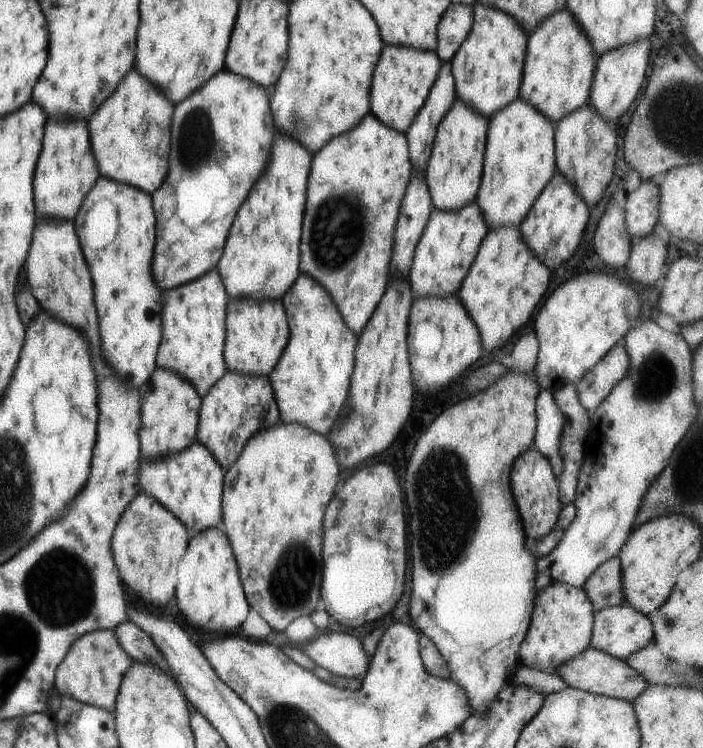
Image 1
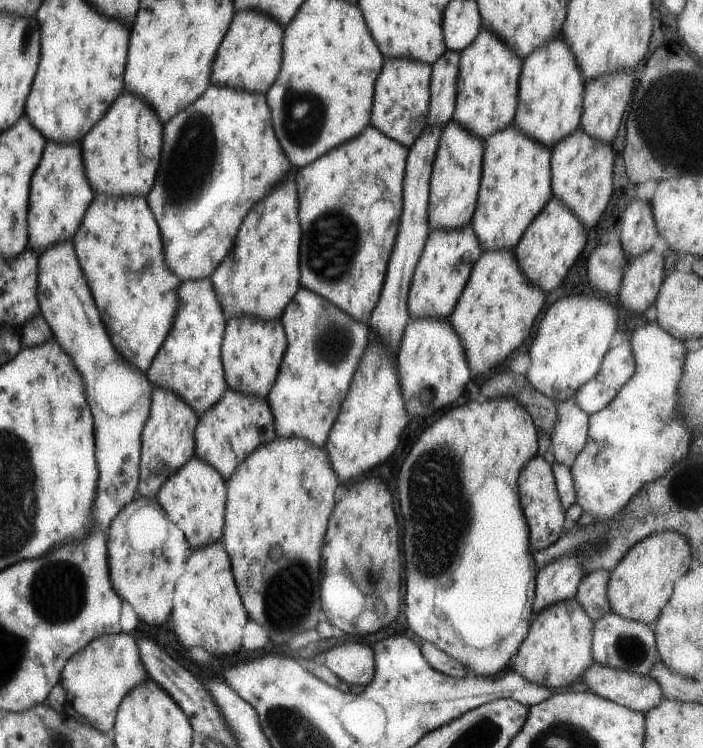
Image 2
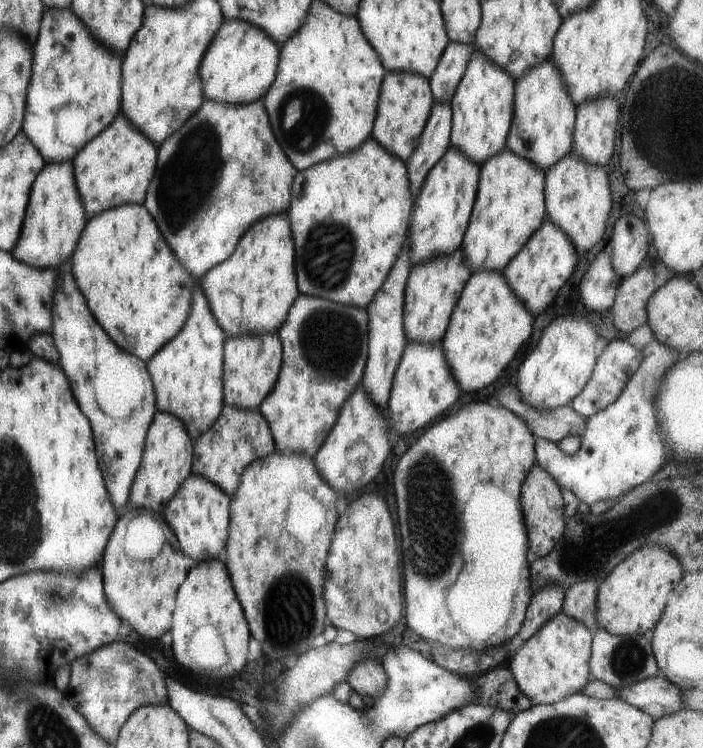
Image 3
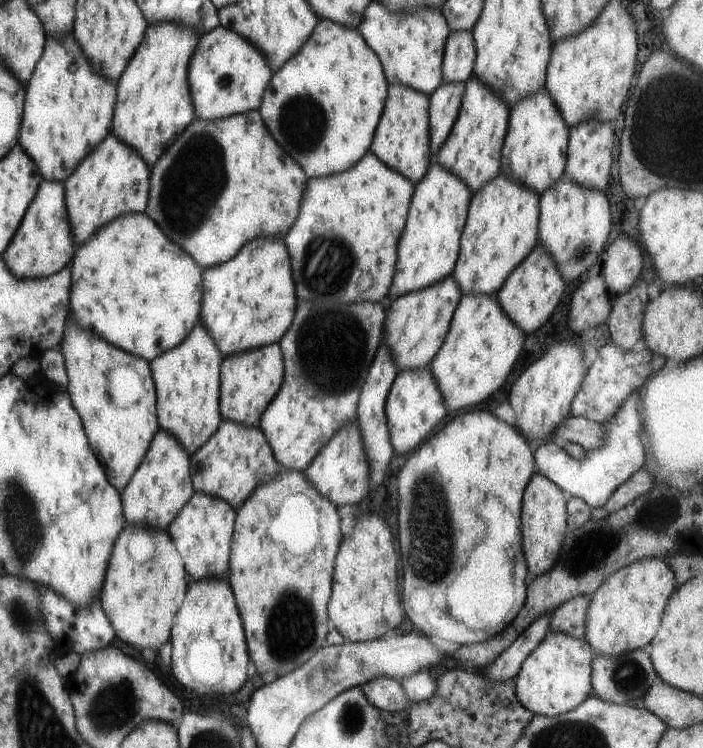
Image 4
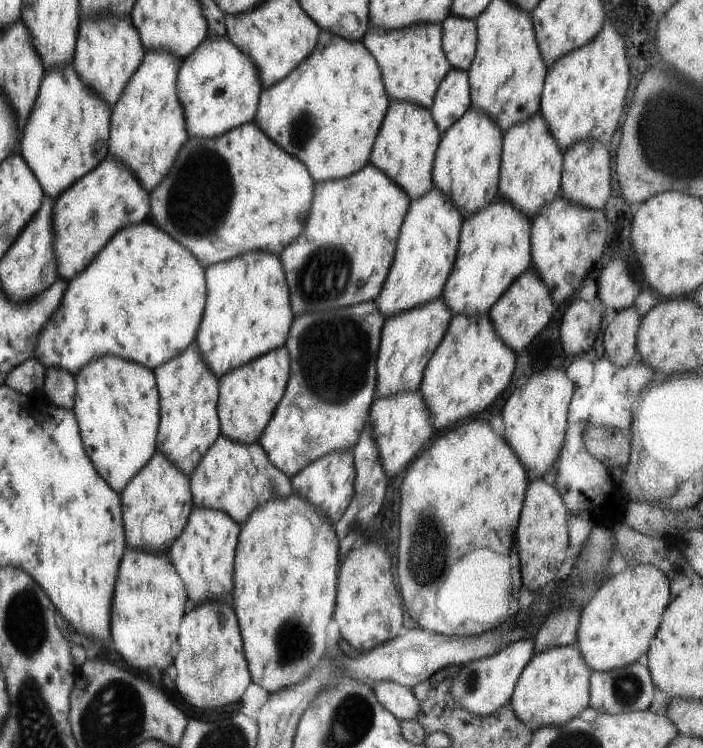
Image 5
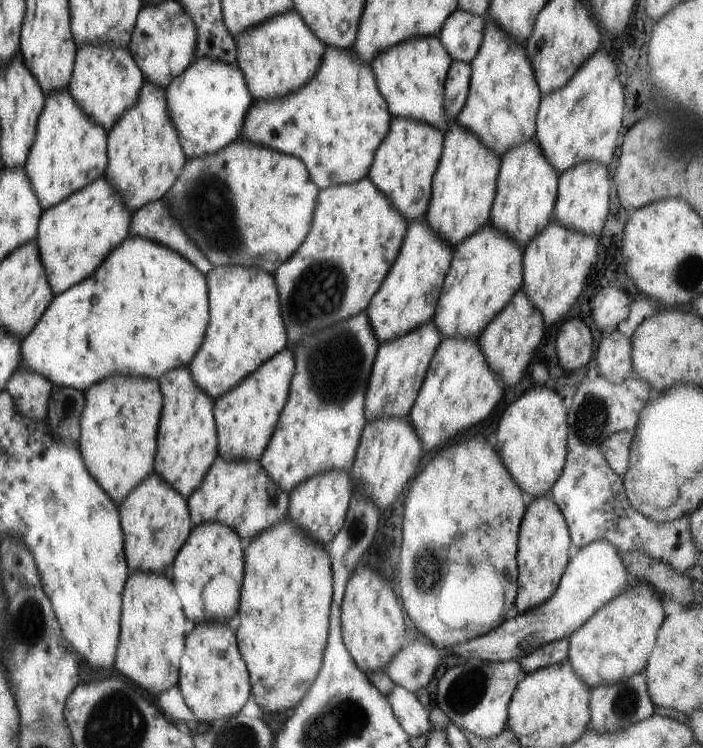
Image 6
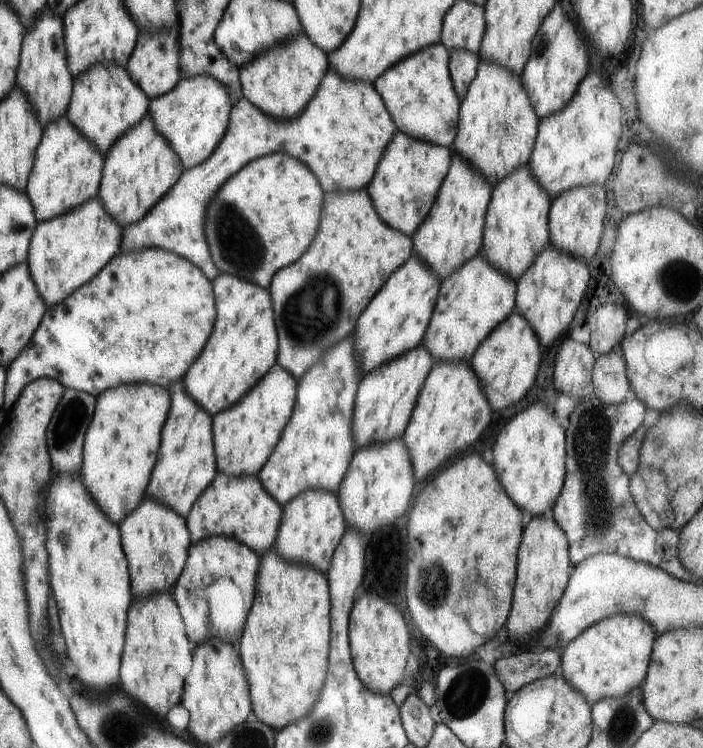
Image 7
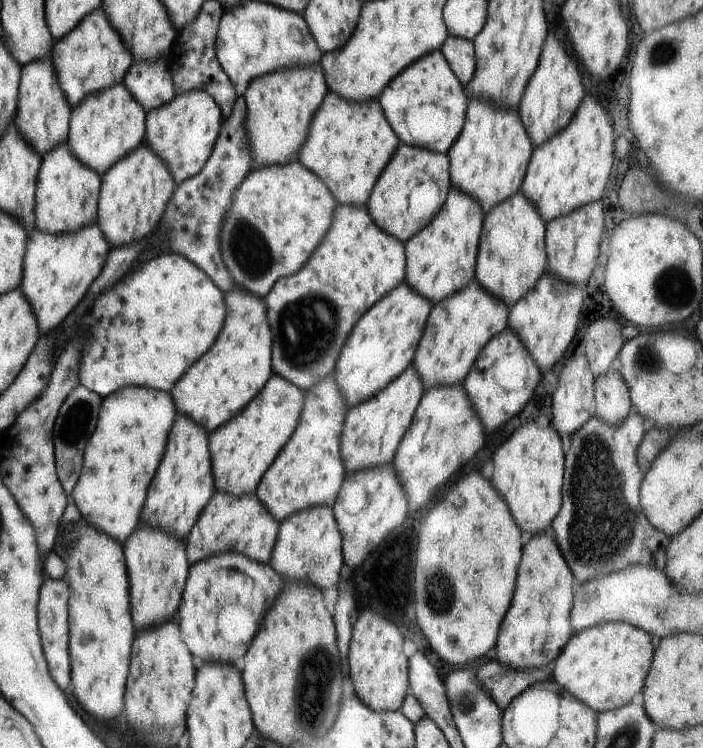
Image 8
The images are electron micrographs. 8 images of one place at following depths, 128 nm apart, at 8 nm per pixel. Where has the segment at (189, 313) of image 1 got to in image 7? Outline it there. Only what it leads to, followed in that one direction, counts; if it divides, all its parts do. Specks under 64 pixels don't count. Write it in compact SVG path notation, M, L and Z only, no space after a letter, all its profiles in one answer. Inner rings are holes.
M181 382L169 386L169 394L170 405L160 432L159 454L145 496L165 506L171 506L174 513L185 519L193 502L211 484L217 472L213 450L212 416L207 414L206 410L201 410L199 405L181 390Z

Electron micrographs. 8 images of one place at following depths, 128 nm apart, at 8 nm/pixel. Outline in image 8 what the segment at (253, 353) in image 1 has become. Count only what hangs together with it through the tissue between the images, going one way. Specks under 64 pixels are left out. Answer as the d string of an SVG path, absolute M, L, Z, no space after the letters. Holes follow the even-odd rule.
M272 374L263 388L224 425L209 433L208 449L214 490L233 497L253 493L261 475L275 460L297 426L304 390L286 378Z

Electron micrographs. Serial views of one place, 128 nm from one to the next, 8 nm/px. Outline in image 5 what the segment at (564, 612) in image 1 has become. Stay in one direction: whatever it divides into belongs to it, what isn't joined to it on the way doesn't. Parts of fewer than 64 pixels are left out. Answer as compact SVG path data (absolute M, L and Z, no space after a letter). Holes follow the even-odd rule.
M560 646L533 653L517 679L509 704L514 717L527 726L531 732L540 727L559 726L577 716L589 704L589 685L591 670L582 660L575 646Z

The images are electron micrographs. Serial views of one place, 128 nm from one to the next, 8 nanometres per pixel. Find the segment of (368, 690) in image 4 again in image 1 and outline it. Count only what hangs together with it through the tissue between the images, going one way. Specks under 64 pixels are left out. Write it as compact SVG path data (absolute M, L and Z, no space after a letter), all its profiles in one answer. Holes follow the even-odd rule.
M325 630L318 633L318 637L305 642L303 650L313 660L317 667L321 667L338 677L363 678L368 662L367 654L363 650L361 641L353 635Z

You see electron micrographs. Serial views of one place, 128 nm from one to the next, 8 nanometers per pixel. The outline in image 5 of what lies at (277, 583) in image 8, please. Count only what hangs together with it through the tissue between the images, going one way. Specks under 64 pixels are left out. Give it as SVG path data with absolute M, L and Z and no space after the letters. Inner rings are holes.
M193 507L188 516L185 526L177 535L177 538L169 545L166 554L169 554L178 577L182 580L182 585L187 590L187 598L193 604L209 601L225 601L231 597L233 588L233 563L234 550L238 541L240 526L231 520L227 514L215 509L201 509Z

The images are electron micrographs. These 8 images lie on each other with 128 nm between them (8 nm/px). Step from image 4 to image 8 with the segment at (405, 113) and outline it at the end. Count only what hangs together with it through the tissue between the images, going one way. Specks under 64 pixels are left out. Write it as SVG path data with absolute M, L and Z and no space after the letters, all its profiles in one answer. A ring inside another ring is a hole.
M400 142L377 177L365 205L379 229L393 234L393 237L404 243L437 214L449 189L449 159L446 153L407 146ZM409 206L419 210L409 212Z

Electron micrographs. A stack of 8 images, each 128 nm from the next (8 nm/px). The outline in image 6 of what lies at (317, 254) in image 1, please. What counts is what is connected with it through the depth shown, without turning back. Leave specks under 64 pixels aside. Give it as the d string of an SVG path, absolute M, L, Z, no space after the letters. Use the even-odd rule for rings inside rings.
M369 178L339 188L319 189L314 210L307 238L273 274L291 350L305 334L365 310L396 259L407 225Z

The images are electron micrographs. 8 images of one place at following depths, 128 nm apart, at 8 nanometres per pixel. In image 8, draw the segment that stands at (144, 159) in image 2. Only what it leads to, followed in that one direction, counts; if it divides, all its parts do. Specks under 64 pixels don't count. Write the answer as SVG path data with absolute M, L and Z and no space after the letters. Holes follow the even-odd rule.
M97 222L62 235L52 235L35 228L28 234L19 287L36 318L40 337L53 331L55 326L64 321L63 318L83 298L85 290L97 278L104 265L111 246L102 237L100 228L96 224Z

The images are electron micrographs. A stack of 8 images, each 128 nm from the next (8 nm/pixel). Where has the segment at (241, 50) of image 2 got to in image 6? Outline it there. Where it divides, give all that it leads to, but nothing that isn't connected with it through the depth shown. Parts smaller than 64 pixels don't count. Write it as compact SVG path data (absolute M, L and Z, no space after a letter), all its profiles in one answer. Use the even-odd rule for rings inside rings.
M194 56L187 68L164 88L166 113L177 131L178 141L187 159L213 154L233 141L241 128L246 110L253 100L243 75L236 65Z

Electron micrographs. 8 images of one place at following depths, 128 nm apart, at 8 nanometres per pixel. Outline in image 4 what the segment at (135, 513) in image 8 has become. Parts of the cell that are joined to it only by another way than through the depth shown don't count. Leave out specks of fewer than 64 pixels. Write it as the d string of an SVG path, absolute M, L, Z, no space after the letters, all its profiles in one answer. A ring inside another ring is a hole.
M66 318L66 323L64 324L62 341L58 346L64 360L64 367L68 378L65 390L69 394L69 398L71 398L73 408L77 410L77 414L79 414L79 418L83 422L83 430L85 430L85 436L89 440L89 446L91 446L93 454L97 456L97 460L99 460L99 464L101 464L101 468L103 468L109 484L115 486L118 492L120 492L145 456L153 435L159 430L155 412L156 390L153 388L151 370L149 370L149 364L147 362L143 362L143 366L141 366L141 358L131 356L131 354L125 354L124 350L118 349L100 338L93 338L93 334L87 334L85 330L77 330L78 326L69 324L67 320L68 318ZM121 366L133 368L133 372L137 376L141 376L141 372L143 372L143 376L139 378L141 392L143 394L139 396L139 400L131 402L131 406L125 406L125 408L109 408L109 392L107 392L105 372L109 372L109 370L113 372L113 370L117 370Z

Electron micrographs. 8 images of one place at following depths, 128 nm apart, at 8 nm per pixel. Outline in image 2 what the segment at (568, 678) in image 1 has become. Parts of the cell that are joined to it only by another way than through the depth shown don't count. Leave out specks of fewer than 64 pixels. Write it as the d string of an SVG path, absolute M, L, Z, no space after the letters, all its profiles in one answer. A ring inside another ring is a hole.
M592 661L584 670L580 680L586 684L589 692L595 693L632 711L640 712L642 715L659 705L663 698L660 686L653 678L647 675L641 676L635 673L628 673L627 671L604 667L598 665L595 661Z

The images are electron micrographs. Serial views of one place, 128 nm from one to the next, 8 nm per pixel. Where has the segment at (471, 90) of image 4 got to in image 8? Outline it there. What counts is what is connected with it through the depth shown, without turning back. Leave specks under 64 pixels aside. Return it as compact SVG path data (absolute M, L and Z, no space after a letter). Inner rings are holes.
M450 186L445 202L421 230L404 242L404 283L431 306L474 280L475 259L484 214L465 193Z

